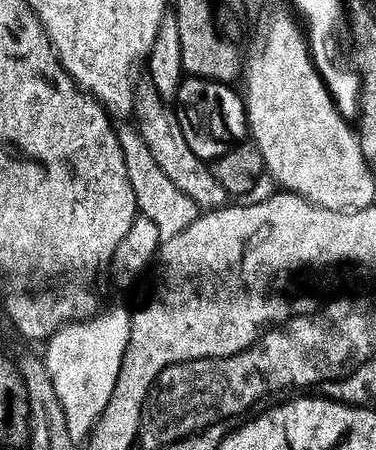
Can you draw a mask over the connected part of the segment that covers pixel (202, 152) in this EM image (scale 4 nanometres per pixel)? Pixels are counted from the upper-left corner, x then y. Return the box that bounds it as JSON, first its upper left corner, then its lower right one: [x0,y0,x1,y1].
[176,76,247,162]

